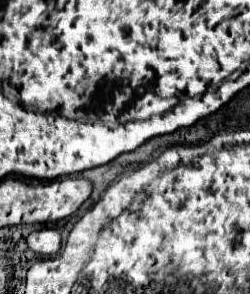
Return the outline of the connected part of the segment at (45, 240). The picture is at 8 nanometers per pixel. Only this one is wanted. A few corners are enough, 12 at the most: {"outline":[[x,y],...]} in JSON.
{"outline":[[37,230],[27,236],[35,254],[55,256],[61,248],[59,230]]}

